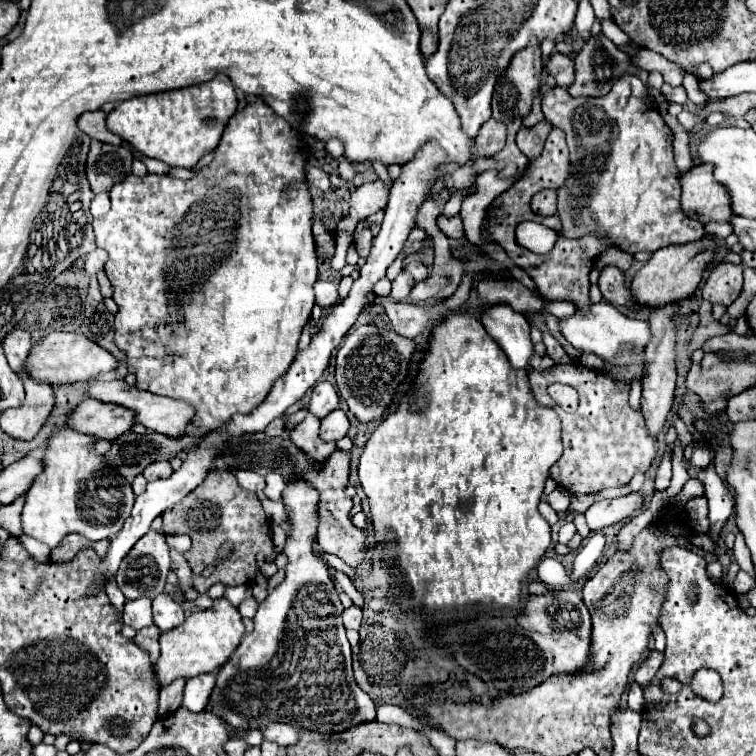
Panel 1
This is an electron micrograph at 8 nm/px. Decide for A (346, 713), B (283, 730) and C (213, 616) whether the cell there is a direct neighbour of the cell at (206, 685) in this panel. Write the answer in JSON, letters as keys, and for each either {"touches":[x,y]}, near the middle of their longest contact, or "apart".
{"A":{"touches":[212,690]},"B":"apart","C":{"touches":[200,674]}}

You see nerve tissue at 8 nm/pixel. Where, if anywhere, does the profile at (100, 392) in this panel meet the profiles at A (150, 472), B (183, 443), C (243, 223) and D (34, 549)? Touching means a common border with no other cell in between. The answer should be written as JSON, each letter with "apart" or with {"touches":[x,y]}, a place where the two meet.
{"A":"apart","B":{"touches":[165,434]},"C":{"touches":[171,398]},"D":"apart"}

